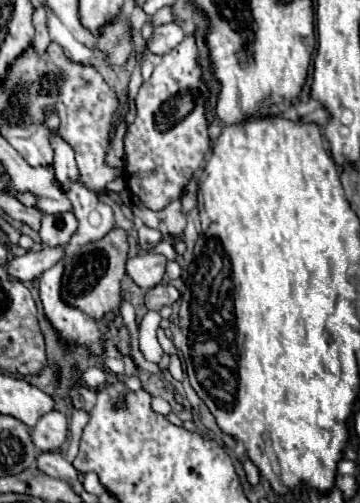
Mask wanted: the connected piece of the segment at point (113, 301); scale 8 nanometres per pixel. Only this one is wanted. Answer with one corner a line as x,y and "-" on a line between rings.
119,228
111,230
105,238
97,242
81,246
79,252
73,258
69,258
63,266
65,270
61,280
61,300
67,306
79,308
93,320
99,320
103,314
117,310
121,304
121,280
125,276
127,250
129,250
127,236

